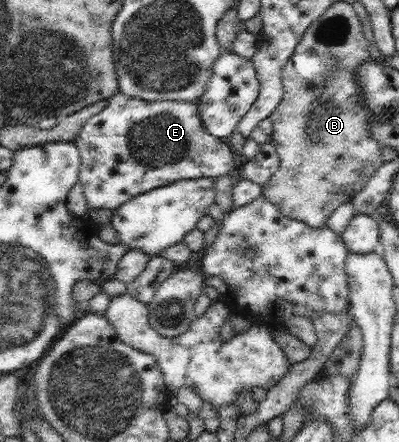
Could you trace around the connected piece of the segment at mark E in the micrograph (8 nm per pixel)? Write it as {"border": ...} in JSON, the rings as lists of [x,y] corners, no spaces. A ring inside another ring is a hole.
{"border":[[[119,92],[119,94],[114,94],[114,96],[111,96],[111,98],[108,99],[106,107],[100,113],[97,113],[97,115],[91,117],[83,126],[81,126],[81,129],[79,130],[77,136],[75,136],[73,142],[77,146],[80,153],[80,172],[78,182],[83,187],[84,196],[86,197],[89,207],[95,209],[107,208],[114,210],[116,207],[123,205],[136,195],[152,191],[156,188],[161,188],[166,184],[171,184],[172,182],[179,180],[193,180],[205,177],[212,178],[215,181],[223,175],[228,175],[229,172],[235,169],[241,162],[238,156],[234,153],[234,149],[228,141],[220,137],[215,137],[204,128],[200,119],[197,102],[185,102],[180,100],[151,102],[145,101],[141,98],[125,95],[123,92]]]}

